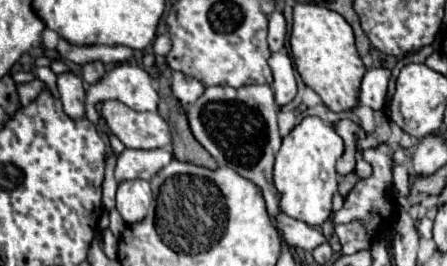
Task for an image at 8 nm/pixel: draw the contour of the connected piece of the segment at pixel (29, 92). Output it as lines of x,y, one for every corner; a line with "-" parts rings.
34,79
30,83
22,83
22,85
16,85
16,91
18,91
18,99
20,99
20,105
28,105
30,101
36,99
36,95
44,89
44,83
40,79

